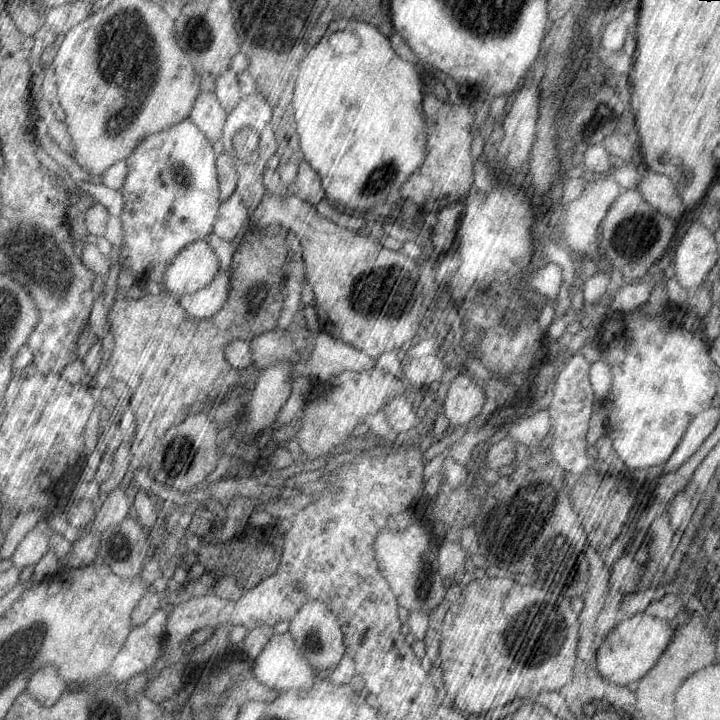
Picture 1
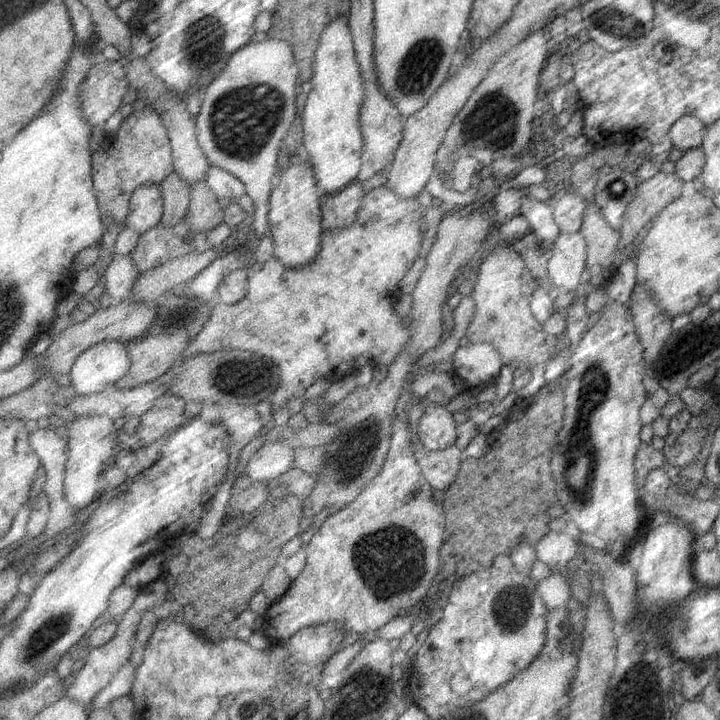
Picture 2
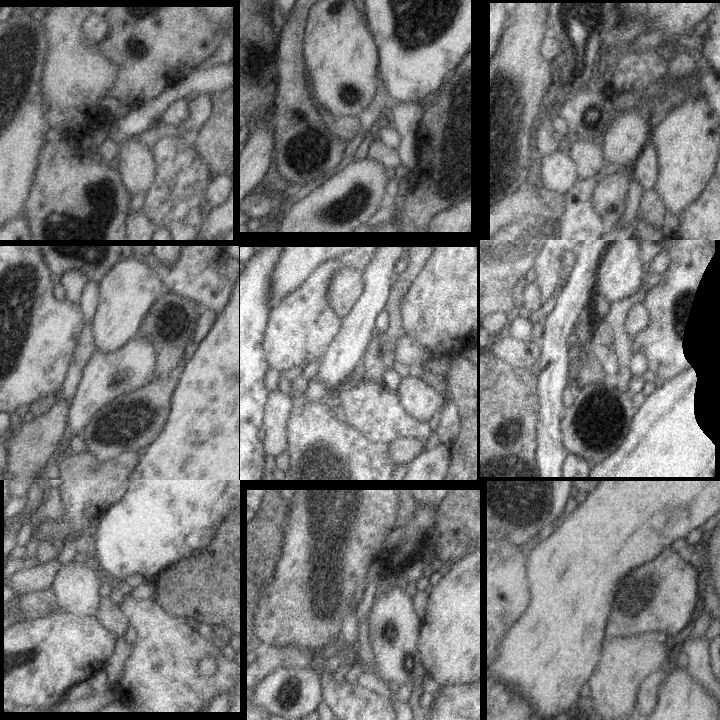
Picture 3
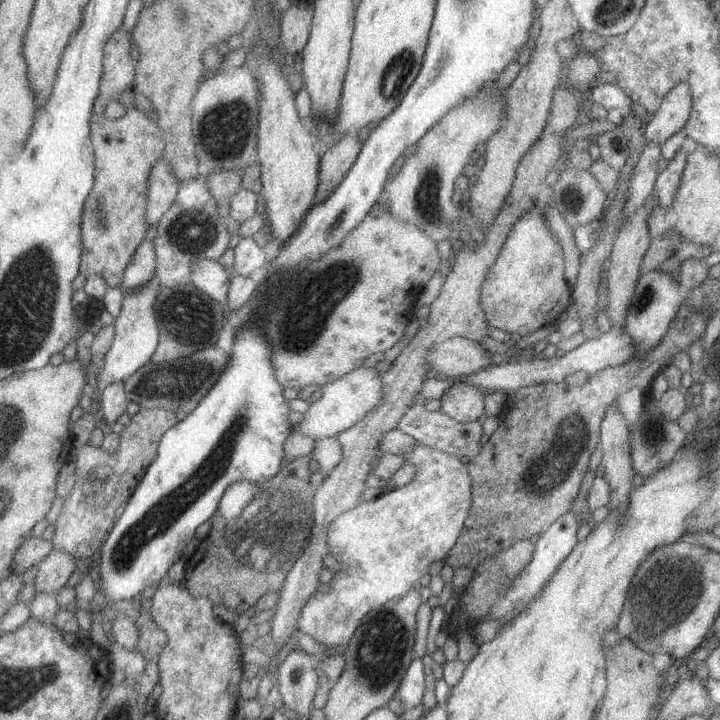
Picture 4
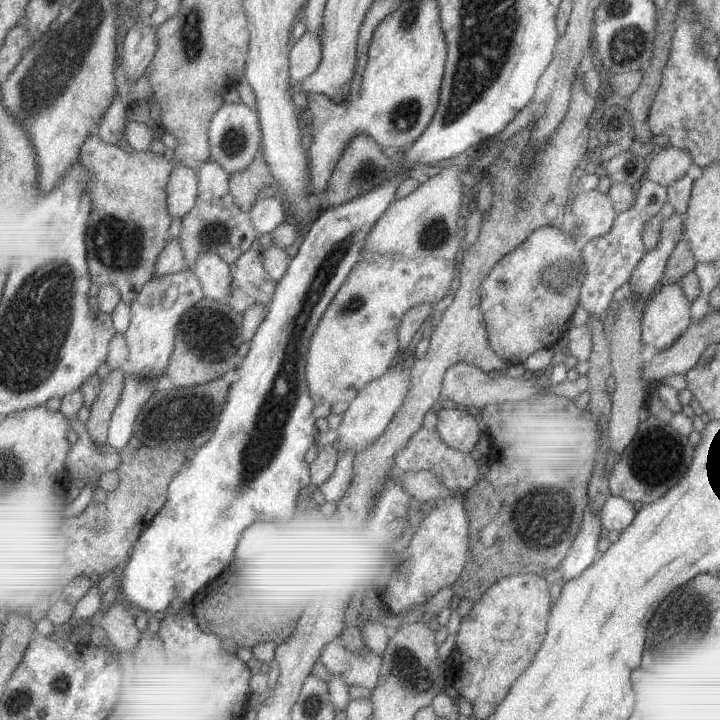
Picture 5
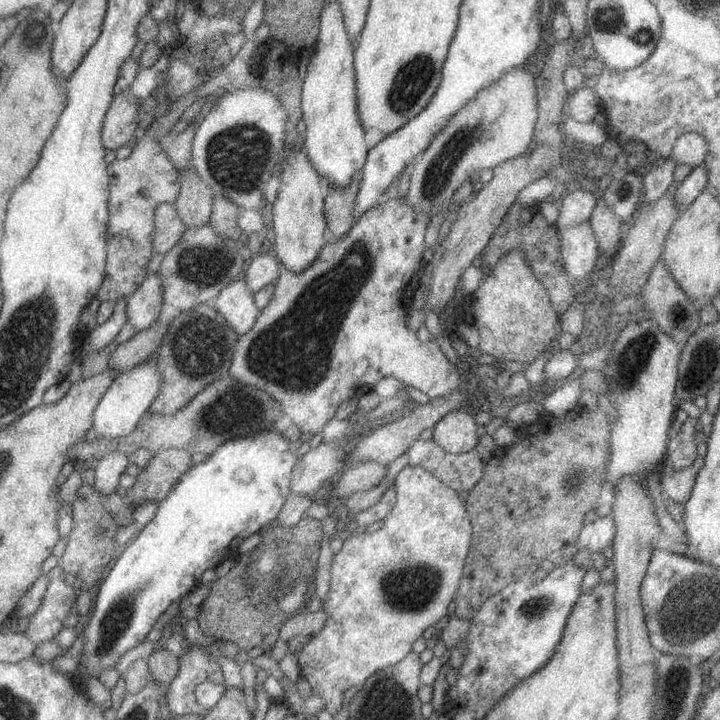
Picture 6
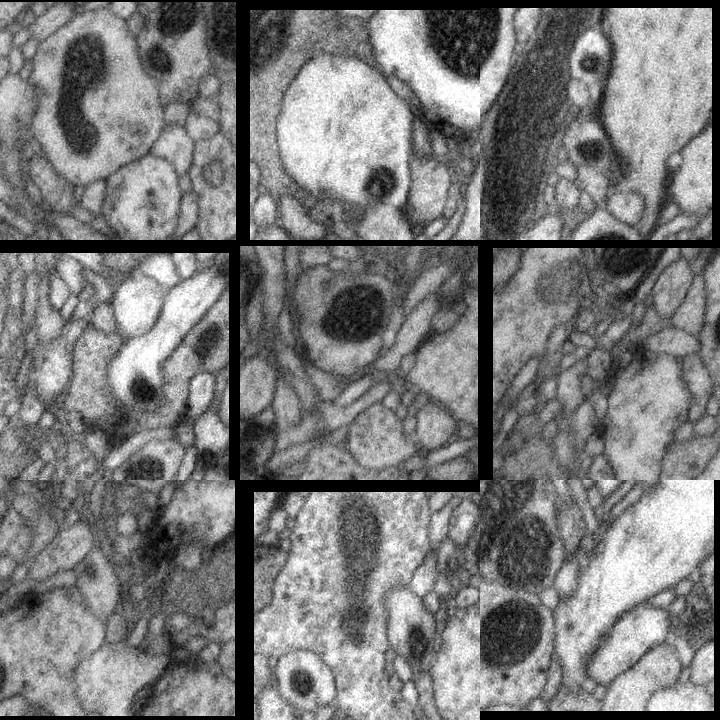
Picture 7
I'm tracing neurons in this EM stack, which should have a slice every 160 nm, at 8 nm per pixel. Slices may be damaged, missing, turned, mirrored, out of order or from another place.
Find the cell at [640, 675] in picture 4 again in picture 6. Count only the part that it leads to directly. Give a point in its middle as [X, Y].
[633, 511]

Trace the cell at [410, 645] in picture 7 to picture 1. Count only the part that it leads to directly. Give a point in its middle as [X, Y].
[411, 568]

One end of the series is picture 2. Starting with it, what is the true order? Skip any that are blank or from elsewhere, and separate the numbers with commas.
2, 6, 4, 5, 3, 7, 1

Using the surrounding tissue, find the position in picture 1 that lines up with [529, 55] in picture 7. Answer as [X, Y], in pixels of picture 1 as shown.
[568, 36]

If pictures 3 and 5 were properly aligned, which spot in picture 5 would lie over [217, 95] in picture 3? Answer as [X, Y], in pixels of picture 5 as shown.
[269, 102]

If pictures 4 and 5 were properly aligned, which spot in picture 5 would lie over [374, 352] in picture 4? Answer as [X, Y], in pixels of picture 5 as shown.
[381, 376]

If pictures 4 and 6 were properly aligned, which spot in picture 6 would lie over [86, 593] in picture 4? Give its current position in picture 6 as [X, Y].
[93, 623]

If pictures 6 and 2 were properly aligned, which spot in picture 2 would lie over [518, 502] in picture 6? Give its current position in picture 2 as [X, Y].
[494, 495]

